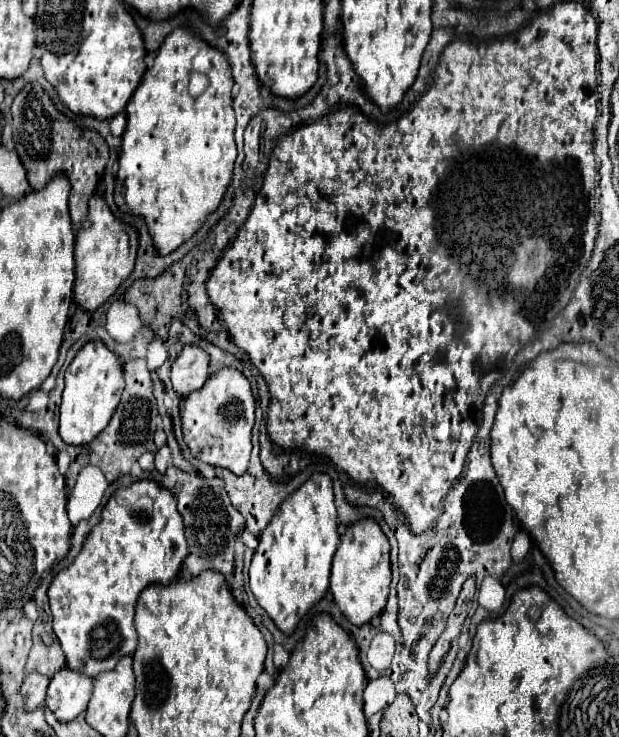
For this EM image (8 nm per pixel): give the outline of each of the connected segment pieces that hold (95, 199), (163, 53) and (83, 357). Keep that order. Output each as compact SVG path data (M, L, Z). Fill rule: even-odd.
M96 192L90 198L88 218L84 220L84 224L76 234L74 300L86 310L96 310L98 306L102 306L134 270L136 250L138 250L136 230L130 224L118 220L108 208L106 198Z
M176 28L162 42L152 68L146 70L140 86L126 108L126 130L122 134L122 152L120 152L120 170L116 176L116 204L124 212L134 212L146 218L148 232L154 238L158 254L170 254L184 240L188 240L198 224L214 212L232 180L232 168L236 160L234 128L236 118L232 110L232 90L234 78L230 76L230 64L218 48L202 42L194 32L186 28ZM192 72L202 72L210 78L208 90L192 98L188 92L188 80Z
M90 340L84 344L72 364L66 370L66 388L62 392L60 406L60 436L66 444L92 442L110 422L120 394L124 390L124 372L120 358L106 348L102 340Z

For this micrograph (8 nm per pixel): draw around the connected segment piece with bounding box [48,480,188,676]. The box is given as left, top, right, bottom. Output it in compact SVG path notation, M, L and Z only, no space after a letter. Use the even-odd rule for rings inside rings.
M138 480L130 486L118 488L104 506L100 522L86 536L80 554L68 568L56 574L48 588L52 628L64 650L66 666L86 672L88 676L98 676L100 672L112 670L122 656L132 654L138 644L132 618L140 592L150 584L168 584L174 580L186 558L186 552L188 546L184 538L184 524L176 510L172 492L154 480Z

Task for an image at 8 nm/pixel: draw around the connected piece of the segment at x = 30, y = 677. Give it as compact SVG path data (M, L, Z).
M26 674L24 684L22 684L22 696L24 696L24 706L26 710L34 710L36 706L44 704L46 690L48 690L48 678L42 674Z

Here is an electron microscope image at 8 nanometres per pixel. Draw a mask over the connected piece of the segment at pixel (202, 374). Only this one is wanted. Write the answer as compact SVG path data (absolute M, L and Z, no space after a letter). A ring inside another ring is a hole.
M188 344L182 348L180 356L172 364L172 386L184 398L190 392L202 388L206 378L210 376L208 370L208 356L206 350L198 348L198 344Z

